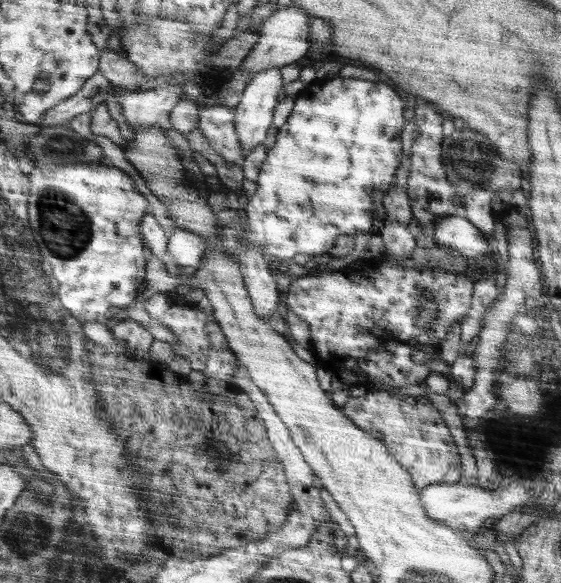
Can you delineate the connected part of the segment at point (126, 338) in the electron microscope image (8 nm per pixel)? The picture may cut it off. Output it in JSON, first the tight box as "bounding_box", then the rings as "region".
{"bounding_box":[114,318,156,358],"region":[[[123,318],[114,325],[114,338],[126,345],[128,354],[134,358],[150,358],[152,346],[156,343],[156,336],[141,322]]]}

